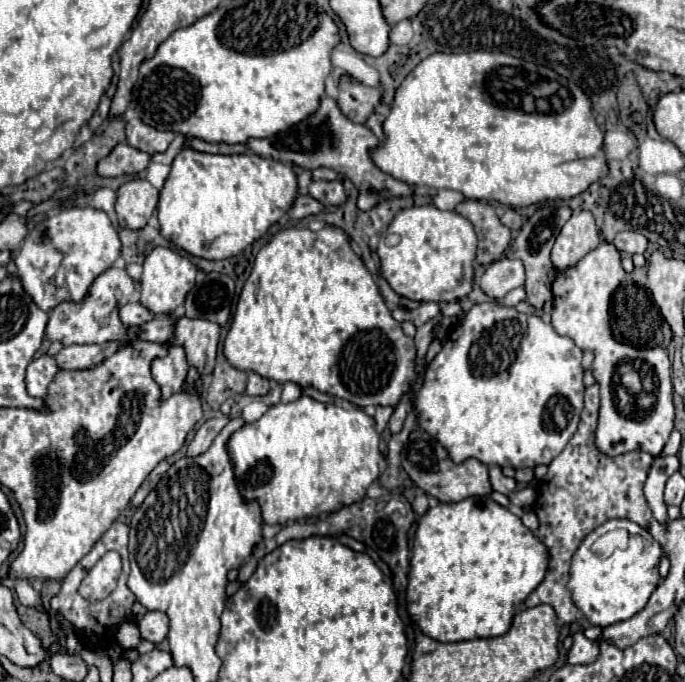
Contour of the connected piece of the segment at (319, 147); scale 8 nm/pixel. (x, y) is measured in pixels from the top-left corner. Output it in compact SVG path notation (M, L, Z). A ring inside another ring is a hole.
M326 94L320 98L320 106L312 116L306 116L306 120L302 120L300 124L292 126L290 130L282 132L280 136L264 138L264 140L248 140L248 148L254 154L268 156L268 158L274 158L274 160L286 162L286 164L296 164L306 170L326 166L338 174L344 174L358 186L358 190L360 190L358 208L362 208L362 210L370 210L378 202L378 196L368 192L368 188L374 192L384 190L384 196L412 196L414 194L414 190L408 184L394 180L392 176L388 176L380 168L376 168L376 164L368 156L368 150L376 148L376 146L378 146L378 138L370 132L370 128L348 120L340 112L336 100Z

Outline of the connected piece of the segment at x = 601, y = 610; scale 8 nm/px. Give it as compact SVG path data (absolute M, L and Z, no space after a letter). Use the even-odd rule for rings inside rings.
M608 520L602 526L598 526L594 532L590 532L576 554L572 556L570 564L570 582L568 588L572 592L574 604L582 610L582 614L600 628L606 628L610 624L622 622L632 618L636 612L640 612L654 588L660 584L658 574L658 562L662 558L662 548L656 544L656 540L650 536L650 532L630 520ZM614 528L626 528L630 532L630 544L626 550L614 550L608 558L598 558L590 546L596 538L606 534Z

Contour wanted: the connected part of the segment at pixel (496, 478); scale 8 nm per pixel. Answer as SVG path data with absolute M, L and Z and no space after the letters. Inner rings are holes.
M490 466L490 486L492 486L492 490L502 492L506 496L512 494L512 478L506 478L500 472L500 466Z

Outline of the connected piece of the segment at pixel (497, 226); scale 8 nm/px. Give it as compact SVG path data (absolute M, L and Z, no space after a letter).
M464 200L456 206L456 212L468 218L478 236L476 262L488 266L502 258L510 244L510 230L498 220L496 210L484 200Z

